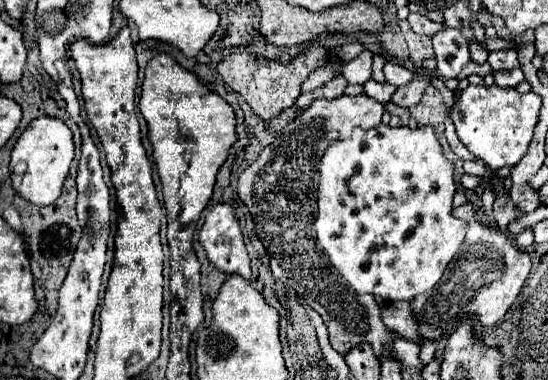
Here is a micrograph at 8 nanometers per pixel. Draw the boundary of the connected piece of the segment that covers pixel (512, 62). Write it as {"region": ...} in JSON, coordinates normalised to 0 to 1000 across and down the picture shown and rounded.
{"region":[[[938,129],[898,134],[898,139],[891,145],[891,166],[894,166],[894,176],[898,176],[901,187],[909,187],[909,182],[942,182],[942,176],[949,176],[945,145],[942,145]]]}

